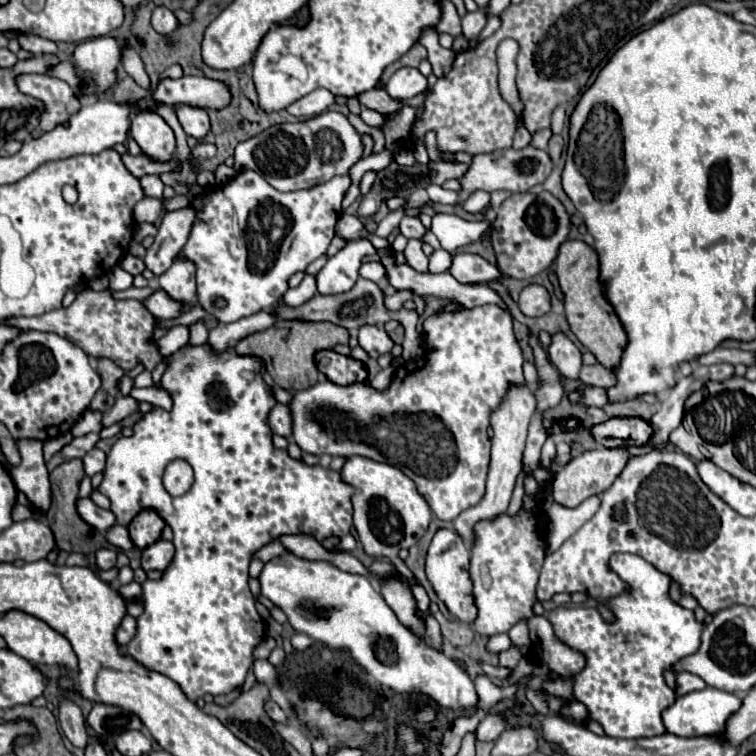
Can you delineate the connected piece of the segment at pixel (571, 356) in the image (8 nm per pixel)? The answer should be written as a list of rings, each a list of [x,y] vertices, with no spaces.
[[[555,334],[553,344],[549,346],[549,356],[565,378],[579,378],[579,372],[583,368],[583,356],[569,338],[565,338],[563,334]]]

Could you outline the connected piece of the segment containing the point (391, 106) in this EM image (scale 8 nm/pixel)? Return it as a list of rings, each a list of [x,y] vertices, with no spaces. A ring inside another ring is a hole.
[[[375,87],[373,90],[369,90],[367,94],[363,92],[359,96],[359,102],[367,108],[373,108],[377,112],[383,112],[383,114],[389,114],[389,112],[397,112],[401,110],[403,104],[395,102],[391,96],[387,96],[387,92],[382,87]]]

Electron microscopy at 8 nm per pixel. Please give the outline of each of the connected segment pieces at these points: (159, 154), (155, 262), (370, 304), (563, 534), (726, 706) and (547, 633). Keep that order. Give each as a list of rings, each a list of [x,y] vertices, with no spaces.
[[[139,110],[131,118],[131,136],[153,160],[165,162],[175,156],[175,134],[155,110]]]
[[[179,208],[173,212],[165,212],[159,232],[155,236],[155,244],[147,250],[147,256],[143,258],[147,268],[153,274],[163,274],[177,254],[183,250],[183,244],[187,244],[187,236],[191,234],[191,224],[195,222],[195,208]]]
[[[359,278],[357,284],[349,290],[349,292],[343,292],[343,294],[337,294],[337,296],[315,296],[311,298],[307,304],[299,306],[299,308],[287,308],[287,306],[277,306],[275,312],[279,318],[301,318],[301,320],[313,320],[313,322],[333,322],[333,324],[339,324],[347,330],[359,330],[361,326],[365,324],[373,324],[373,326],[383,326],[385,322],[391,320],[391,312],[385,308],[383,304],[385,300],[385,294],[381,290],[379,284],[371,282],[371,280],[365,280],[365,278]]]
[[[591,496],[582,502],[577,508],[563,508],[553,503],[547,510],[547,516],[553,520],[551,536],[547,538],[547,554],[555,552],[571,534],[575,534],[599,508],[599,497]]]
[[[703,688],[703,690],[695,690],[689,692],[685,696],[677,696],[675,704],[669,706],[661,716],[663,716],[663,724],[665,730],[669,734],[675,736],[715,736],[721,734],[725,728],[725,720],[731,716],[731,712],[739,710],[741,706],[741,698],[731,694],[731,692],[723,692],[717,688]]]
[[[531,616],[529,630],[531,642],[535,650],[539,650],[539,658],[543,658],[549,670],[563,678],[573,678],[587,666],[587,658],[579,650],[569,648],[555,636],[553,626],[545,616]]]

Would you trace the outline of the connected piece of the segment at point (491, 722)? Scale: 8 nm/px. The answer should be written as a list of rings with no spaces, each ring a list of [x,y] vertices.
[[[489,712],[477,726],[475,734],[479,740],[497,740],[499,734],[507,728],[507,724],[503,724],[503,716],[499,716],[499,712]]]

